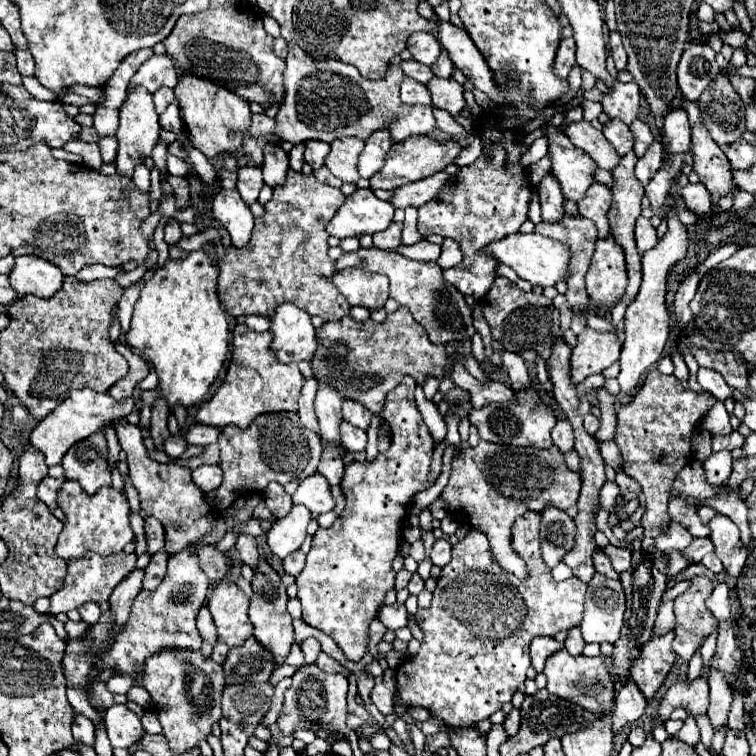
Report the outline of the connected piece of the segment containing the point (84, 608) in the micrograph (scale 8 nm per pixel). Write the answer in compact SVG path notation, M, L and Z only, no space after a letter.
M94 603L94 605L84 604L77 610L80 613L83 621L89 625L94 625L97 623L101 616L101 610L96 603Z

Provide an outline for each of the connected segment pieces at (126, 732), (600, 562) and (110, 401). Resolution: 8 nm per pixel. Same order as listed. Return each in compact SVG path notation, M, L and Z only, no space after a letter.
M127 705L109 707L107 713L105 713L105 725L107 725L109 741L111 741L113 747L129 749L145 733L141 719Z
M597 549L597 551L593 553L593 565L595 565L595 571L599 571L599 573L603 573L603 575L607 575L607 577L619 579L619 575L615 573L615 569L611 567L609 557L607 557L601 549Z
M73 389L69 393L69 397L53 413L49 413L45 419L41 419L37 423L37 427L31 431L29 443L33 447L37 447L41 453L45 453L49 465L59 465L63 455L69 451L69 447L73 443L87 439L89 435L93 435L101 427L115 423L121 417L127 417L133 409L135 409L133 397L123 399L123 401L115 401L109 393L95 393L91 389Z

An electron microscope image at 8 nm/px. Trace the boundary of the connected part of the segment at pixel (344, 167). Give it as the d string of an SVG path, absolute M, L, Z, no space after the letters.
M335 139L331 143L329 155L325 157L325 167L343 183L355 183L359 179L357 173L359 151L363 151L361 139Z

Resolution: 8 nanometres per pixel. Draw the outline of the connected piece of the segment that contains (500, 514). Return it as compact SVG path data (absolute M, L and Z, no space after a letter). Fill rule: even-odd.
M479 441L475 449L463 449L453 459L450 475L441 499L451 507L451 511L459 511L459 520L462 520L463 513L470 526L487 535L495 559L519 579L527 577L527 569L519 555L511 551L511 523L525 511L543 511L545 507L567 511L577 503L581 489L581 475L567 467L563 453L555 445L551 449L521 447L519 451L519 447L499 447ZM479 471L487 477L483 479Z

